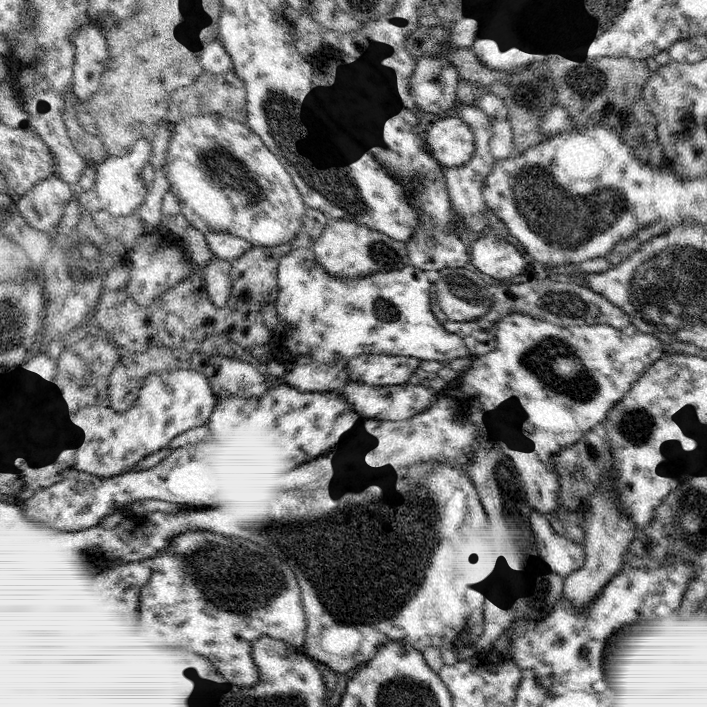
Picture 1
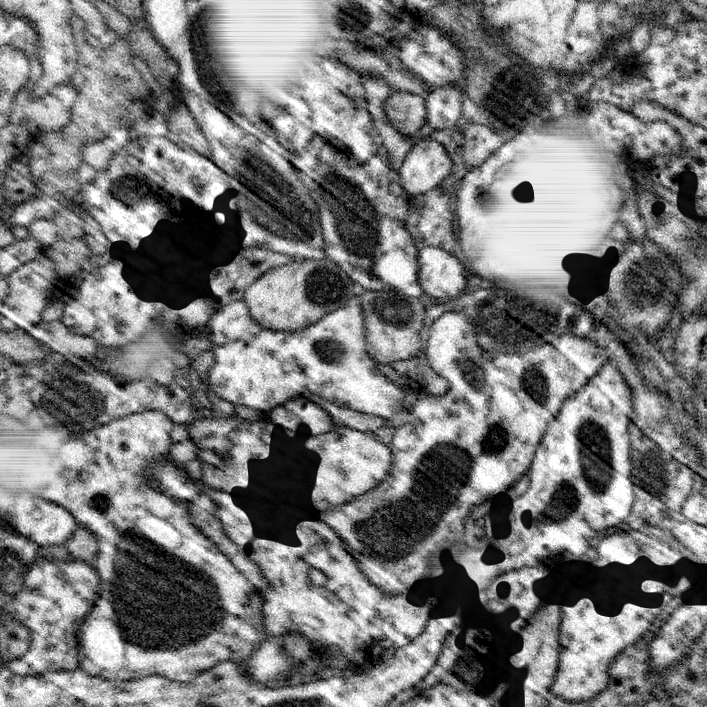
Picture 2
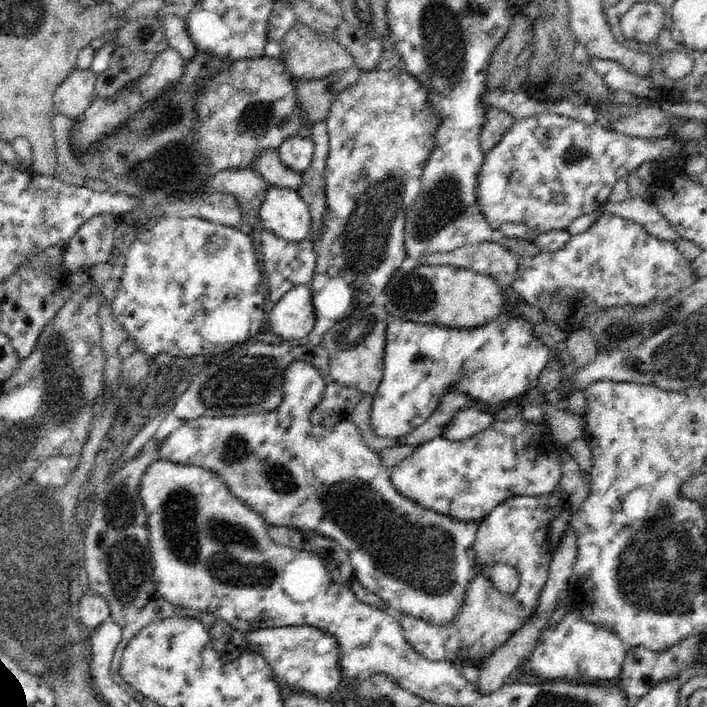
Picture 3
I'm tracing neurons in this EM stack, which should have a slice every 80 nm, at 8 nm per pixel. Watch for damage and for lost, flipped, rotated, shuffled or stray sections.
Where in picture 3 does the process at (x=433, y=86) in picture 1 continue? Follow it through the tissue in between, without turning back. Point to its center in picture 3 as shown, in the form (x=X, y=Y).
(x=295, y=151)

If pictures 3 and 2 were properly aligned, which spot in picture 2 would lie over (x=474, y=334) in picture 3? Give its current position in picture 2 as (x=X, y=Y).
(x=269, y=340)

